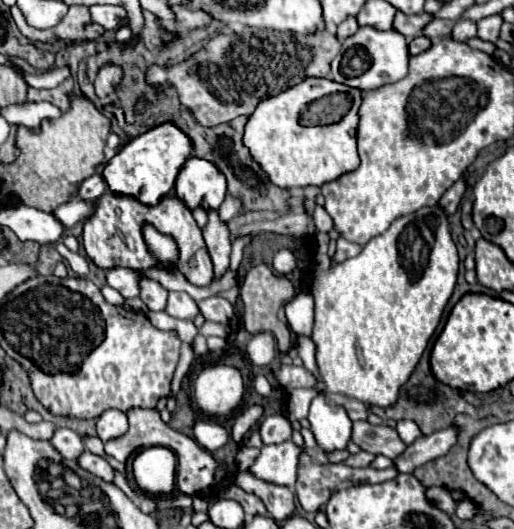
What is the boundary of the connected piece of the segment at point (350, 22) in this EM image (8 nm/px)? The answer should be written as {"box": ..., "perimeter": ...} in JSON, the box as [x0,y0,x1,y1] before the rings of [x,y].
{"box":[335,17,359,41],"perimeter":[[[347,17],[337,29],[335,29],[335,33],[339,35],[339,39],[343,41],[343,39],[347,39],[347,37],[351,37],[355,31],[359,29],[359,25],[357,25],[357,19],[355,17]]]}

